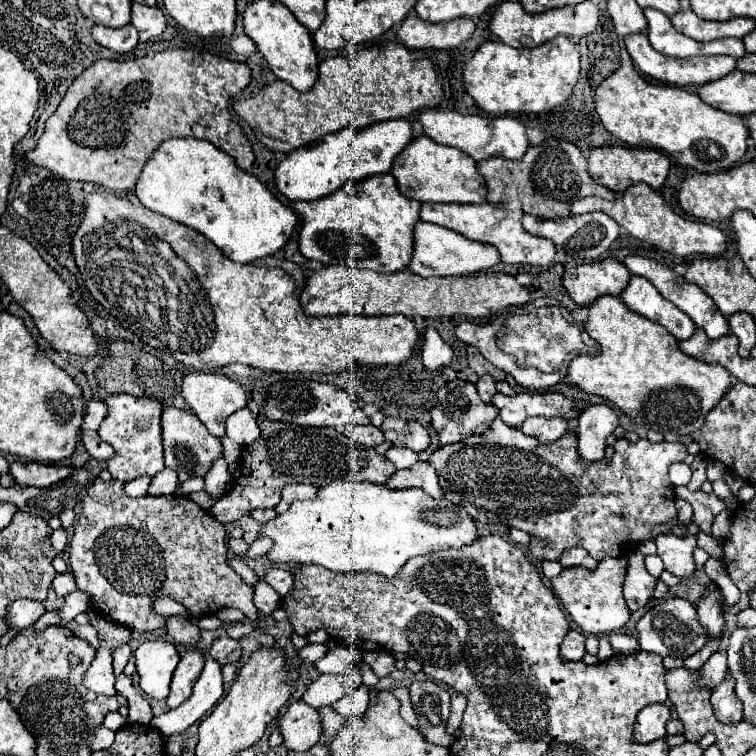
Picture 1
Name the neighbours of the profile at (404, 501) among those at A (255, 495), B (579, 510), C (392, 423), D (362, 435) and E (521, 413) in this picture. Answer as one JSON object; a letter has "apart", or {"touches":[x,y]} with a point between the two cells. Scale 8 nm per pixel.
{"A":{"touches":[352,480]},"B":{"touches":[462,506]},"C":"apart","D":"apart","E":"apart"}

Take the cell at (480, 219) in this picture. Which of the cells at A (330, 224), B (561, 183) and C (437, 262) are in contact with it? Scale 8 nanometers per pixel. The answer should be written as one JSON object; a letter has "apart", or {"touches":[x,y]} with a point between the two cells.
{"A":{"touches":[419,211]},"B":{"touches":[508,201]},"C":{"touches":[464,236]}}

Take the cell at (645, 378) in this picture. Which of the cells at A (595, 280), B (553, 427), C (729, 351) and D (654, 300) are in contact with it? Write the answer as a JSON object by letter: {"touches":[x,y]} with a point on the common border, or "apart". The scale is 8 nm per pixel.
{"A":{"touches":[601,296]},"B":"apart","C":{"touches":[699,358]},"D":{"touches":[648,318]}}

